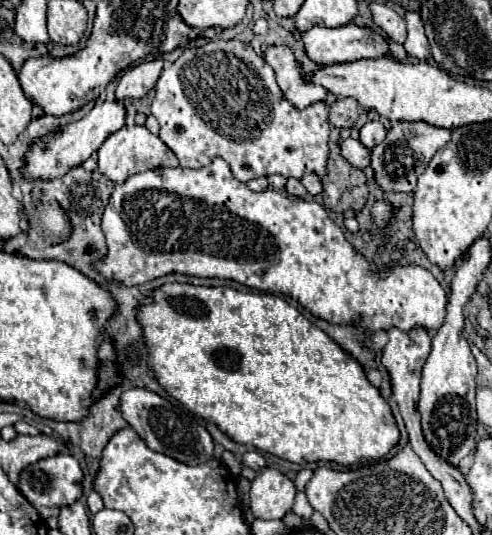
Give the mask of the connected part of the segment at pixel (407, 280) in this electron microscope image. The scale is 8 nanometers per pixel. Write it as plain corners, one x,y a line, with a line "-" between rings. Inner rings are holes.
221,158
199,170
159,168
127,178
127,182
115,186
103,212
101,228
109,252
95,268
107,280
125,286
145,284
167,274
235,280
261,292
291,296
313,316
331,324
353,324
369,332
425,326
435,334
445,318
447,292
429,270
417,264
389,264
377,268
375,262
353,248
345,232
329,218
321,204
289,198
273,188
253,192
247,184
233,178
227,162

